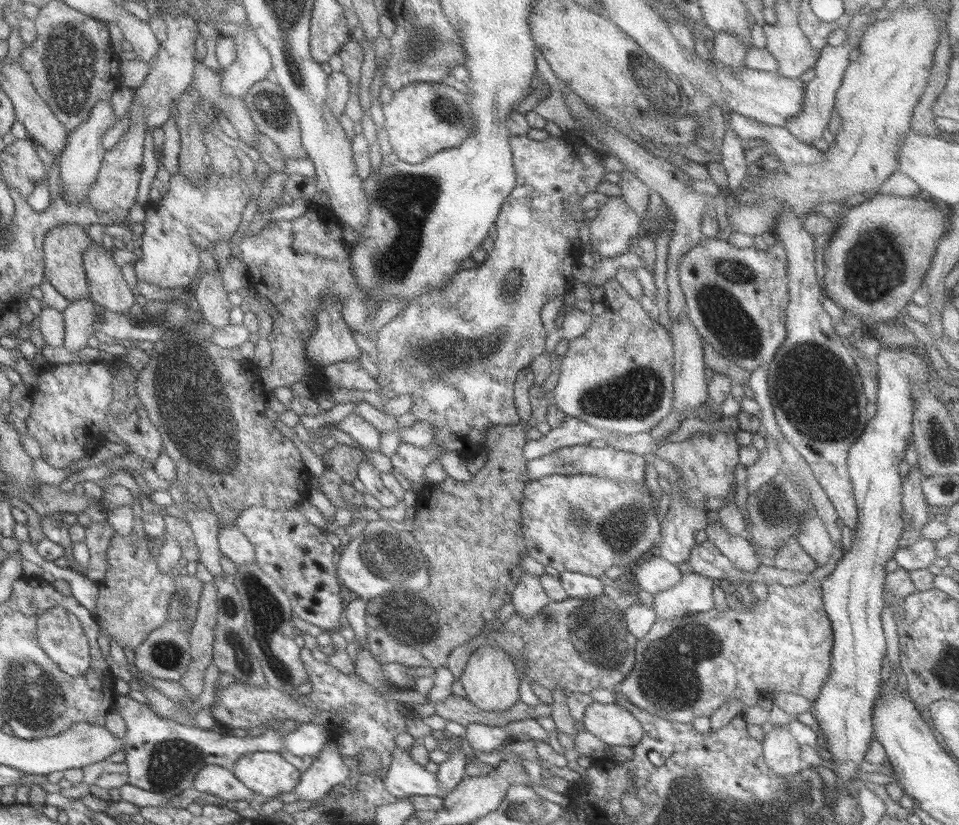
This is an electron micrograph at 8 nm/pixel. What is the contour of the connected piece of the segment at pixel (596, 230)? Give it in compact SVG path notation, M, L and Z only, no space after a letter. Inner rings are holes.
M608 197L589 222L589 248L602 258L631 250L629 239L640 235L641 220L620 197Z

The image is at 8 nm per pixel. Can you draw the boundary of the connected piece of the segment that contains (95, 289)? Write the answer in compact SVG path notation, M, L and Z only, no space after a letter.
M93 243L82 254L88 297L105 311L123 314L135 304L134 297L122 278L121 268L114 264L99 245Z

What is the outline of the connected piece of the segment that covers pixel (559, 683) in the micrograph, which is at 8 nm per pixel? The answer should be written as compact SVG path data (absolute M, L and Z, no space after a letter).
M605 595L593 599L567 597L565 600L557 602L549 601L531 618L524 619L513 614L506 620L499 620L493 626L493 632L483 630L479 635L454 648L450 652L451 658L446 656L447 662L444 667L451 671L453 679L458 680L463 672L463 667L465 667L465 661L477 647L481 645L496 646L509 654L521 677L522 672L526 672L525 677L529 679L529 682L535 682L550 692L554 688L560 688L568 697L571 693L576 692L589 694L593 689L615 691L621 680L631 672L635 662L635 643L636 638L625 628L624 609L618 608L617 604L609 597Z

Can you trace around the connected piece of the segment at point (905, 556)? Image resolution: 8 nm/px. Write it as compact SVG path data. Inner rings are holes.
M918 538L907 541L906 546L899 546L893 551L892 557L897 567L909 572L926 569L937 556L933 541Z

